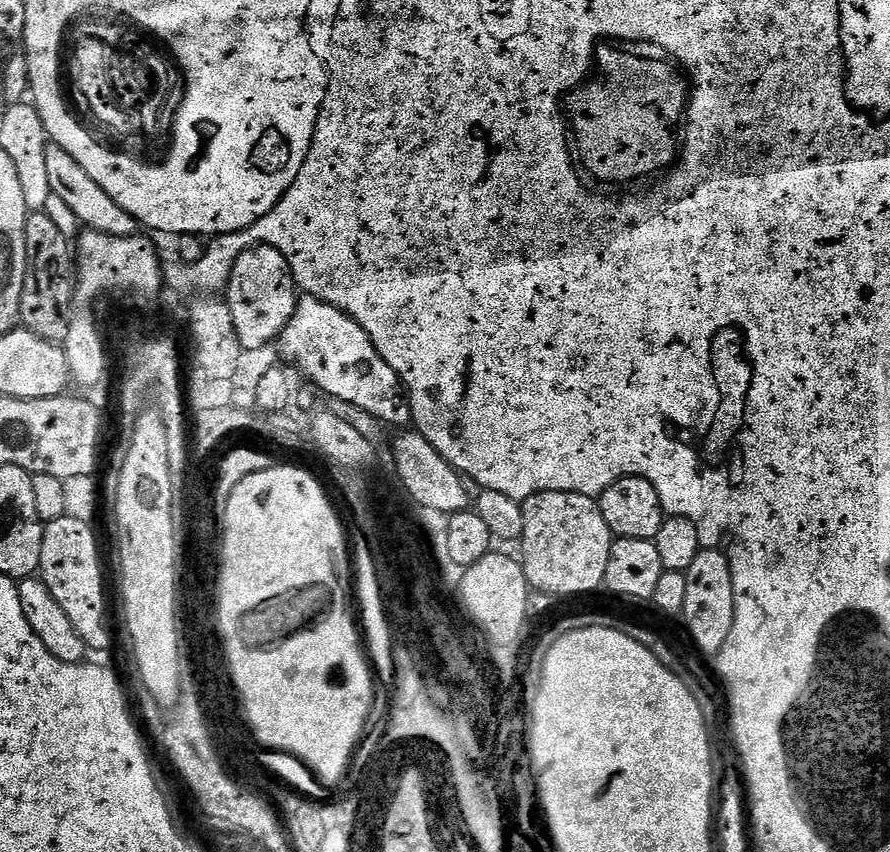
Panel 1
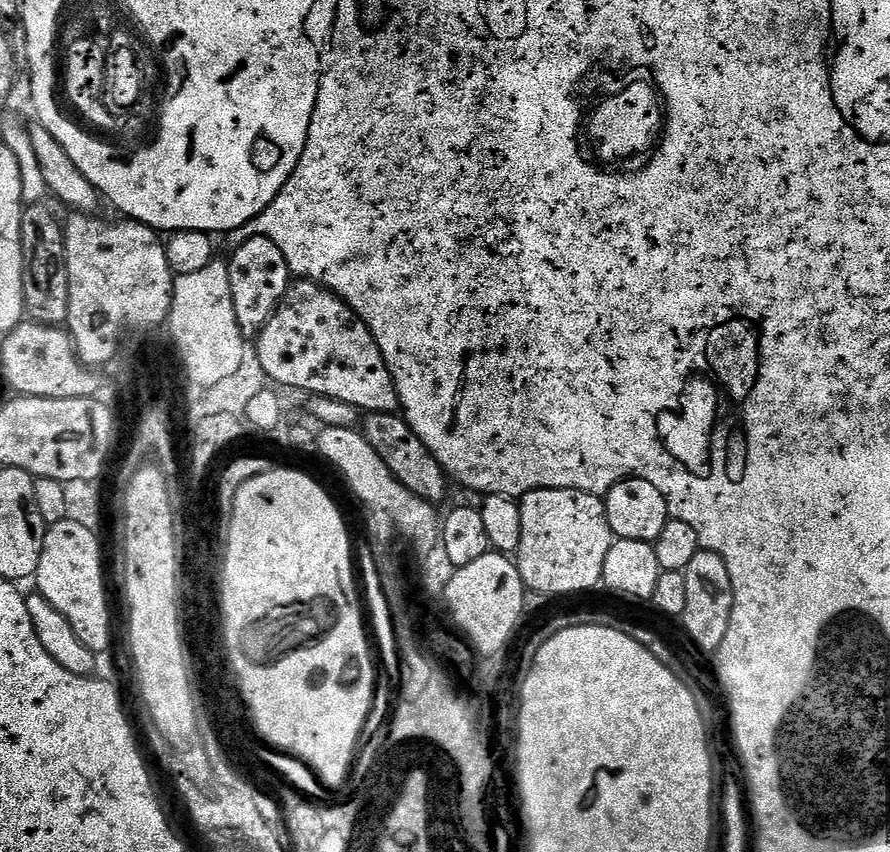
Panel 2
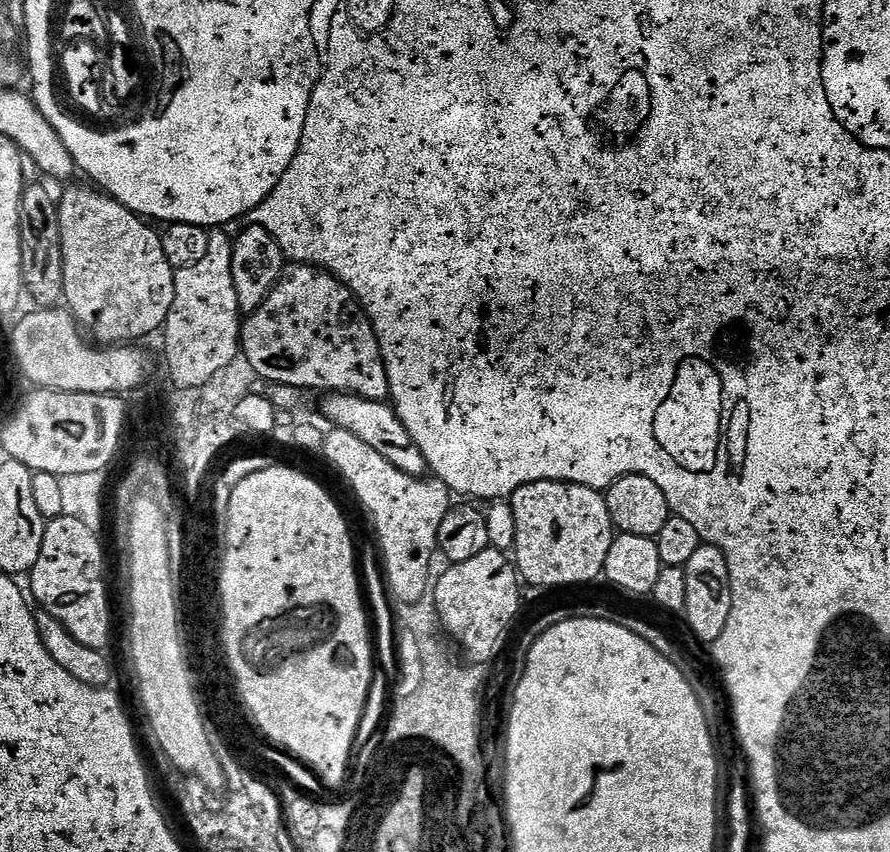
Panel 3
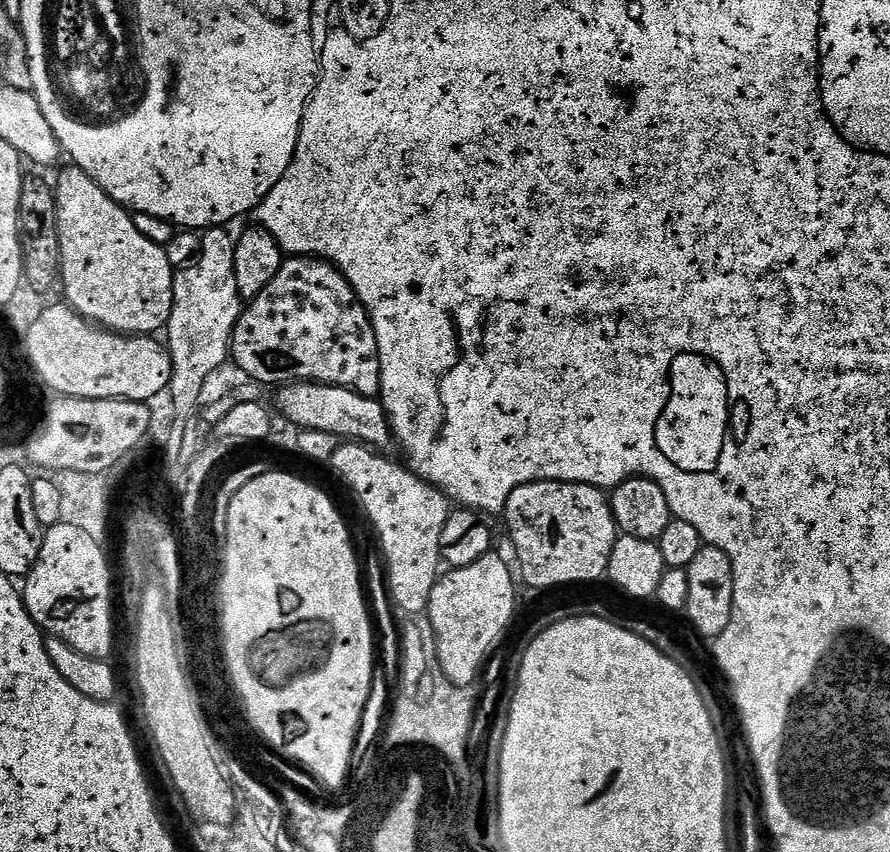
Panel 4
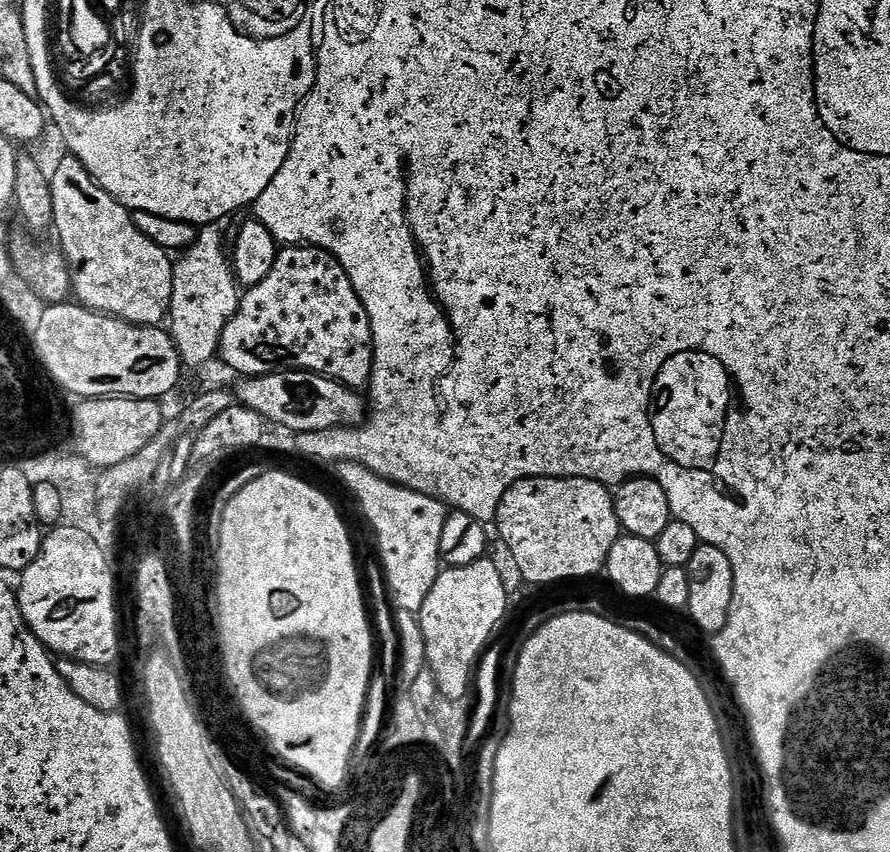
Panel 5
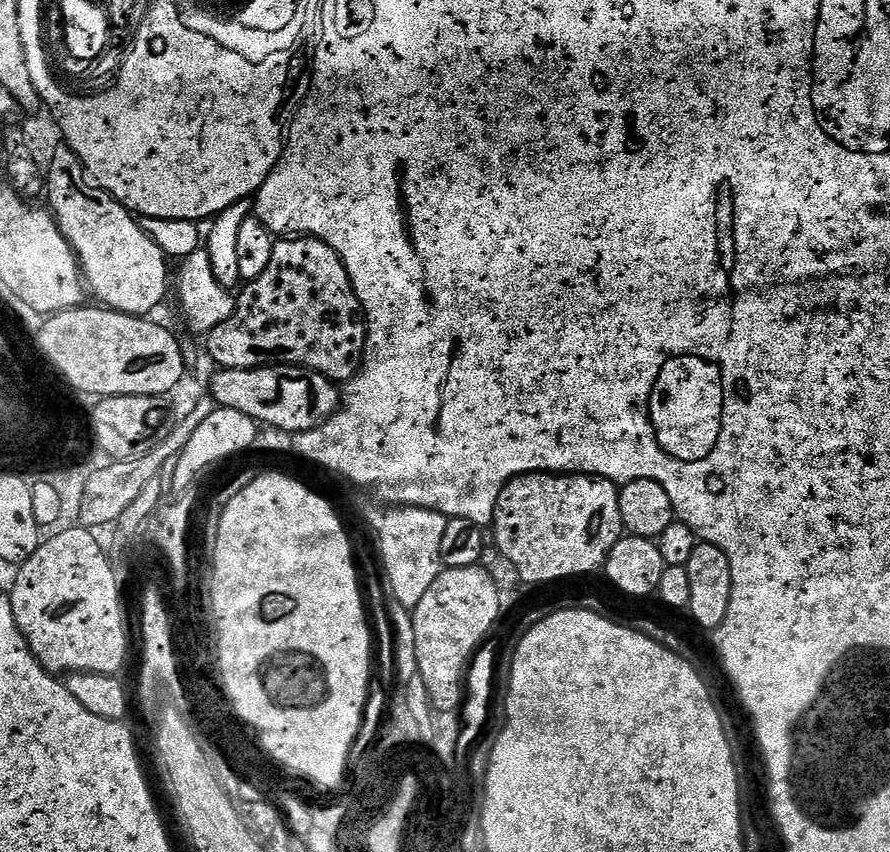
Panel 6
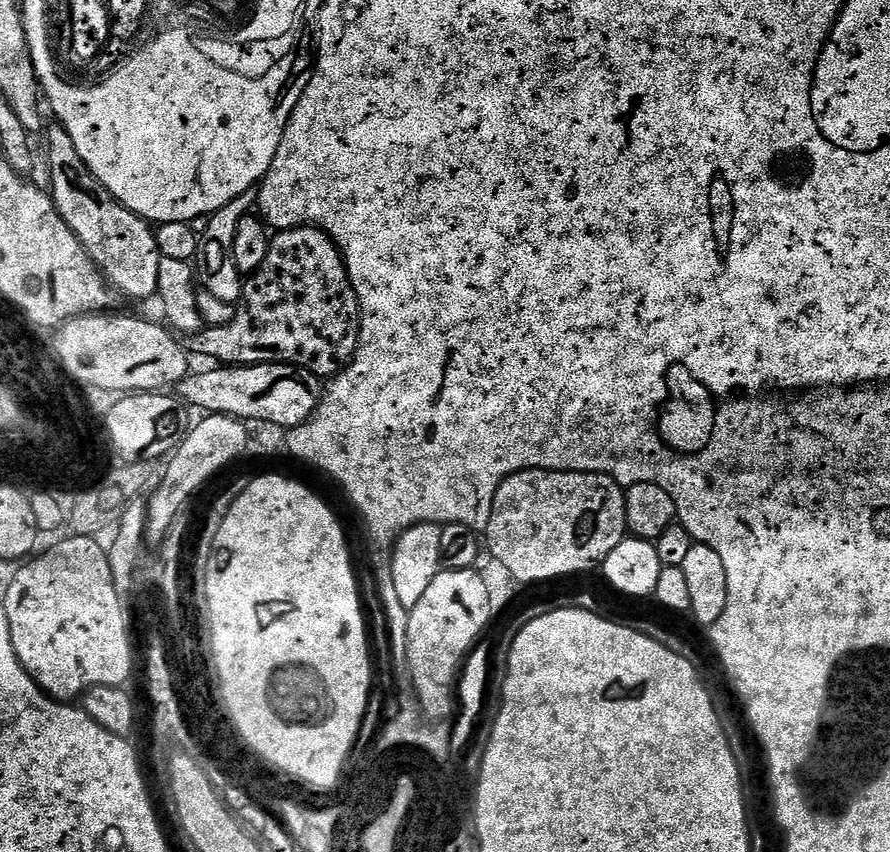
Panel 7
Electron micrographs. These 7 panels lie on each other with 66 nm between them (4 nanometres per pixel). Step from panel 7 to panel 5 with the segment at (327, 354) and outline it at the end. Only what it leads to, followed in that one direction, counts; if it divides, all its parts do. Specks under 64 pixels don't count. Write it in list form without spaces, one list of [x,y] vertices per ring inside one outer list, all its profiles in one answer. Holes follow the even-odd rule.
[[[305,243],[284,246],[277,251],[270,274],[241,295],[240,308],[222,330],[218,349],[218,356],[225,364],[244,378],[296,369],[328,376],[351,389],[364,390],[374,366],[370,318],[346,270],[326,250]]]

